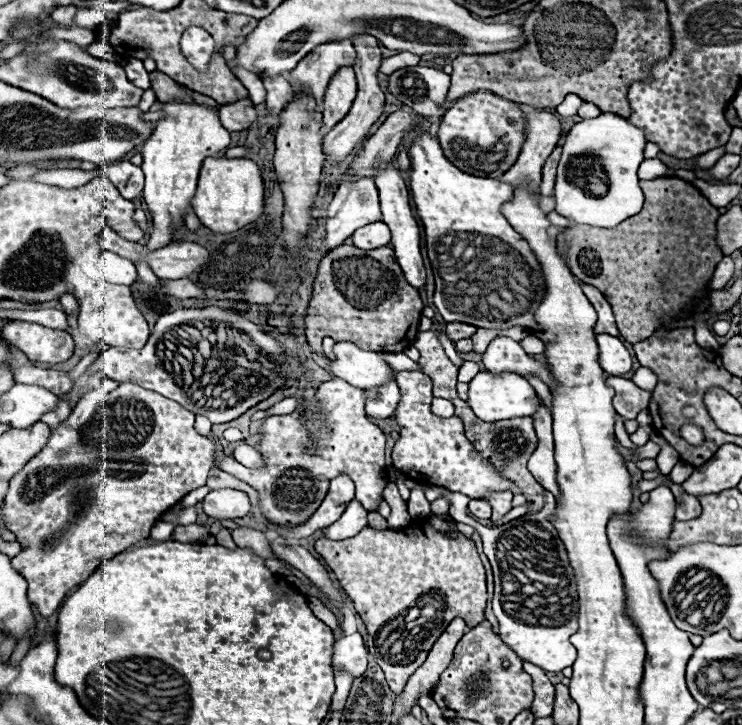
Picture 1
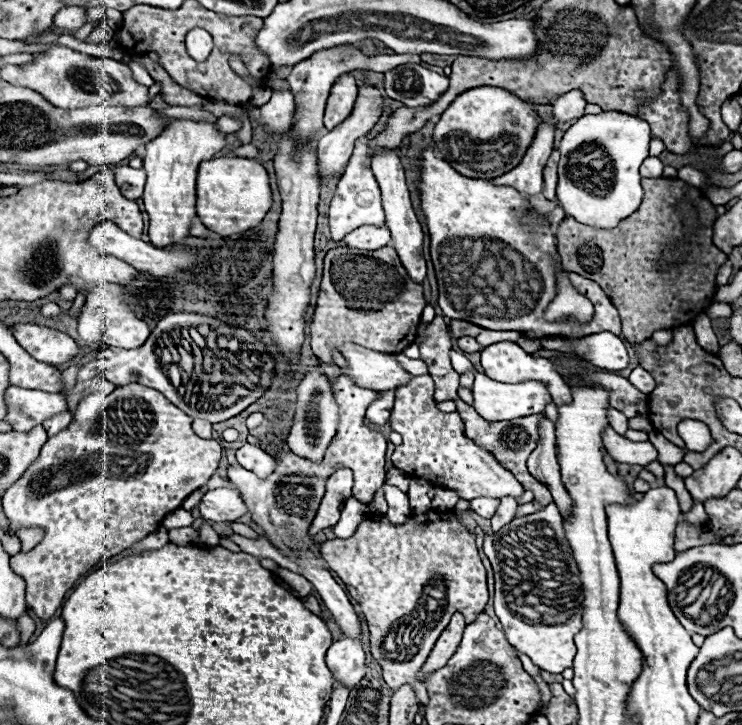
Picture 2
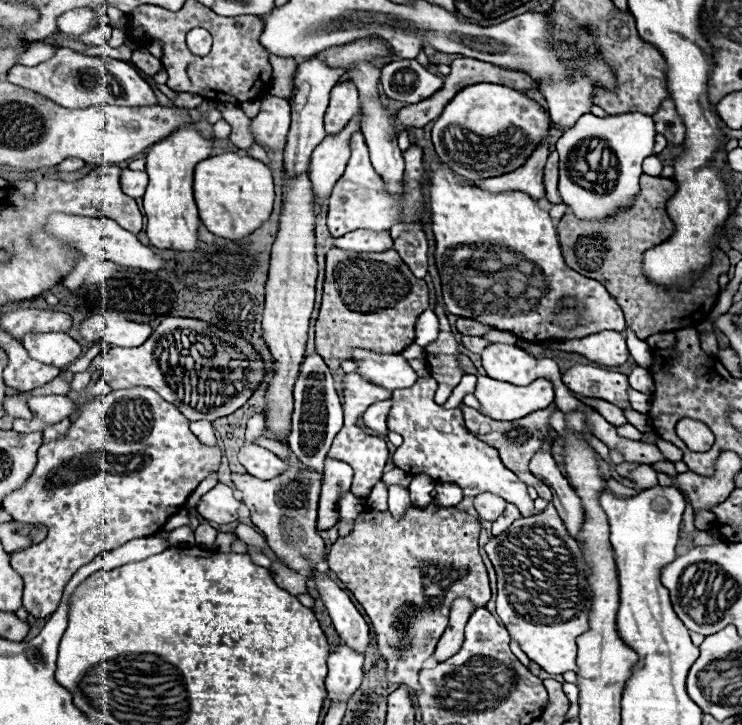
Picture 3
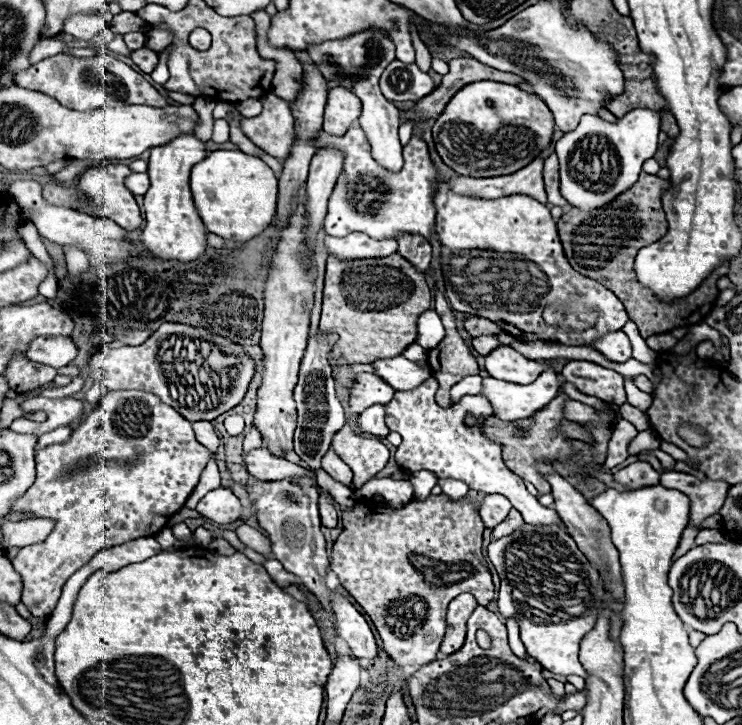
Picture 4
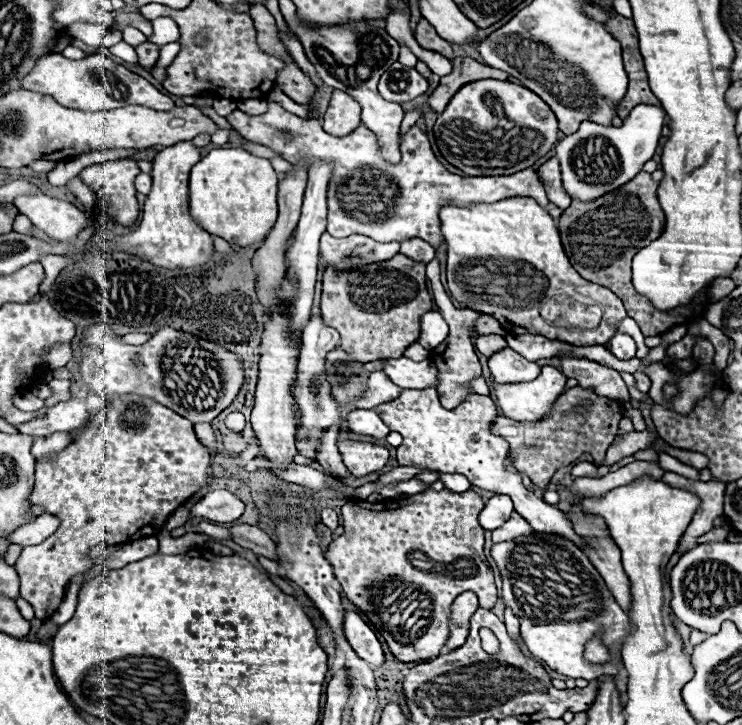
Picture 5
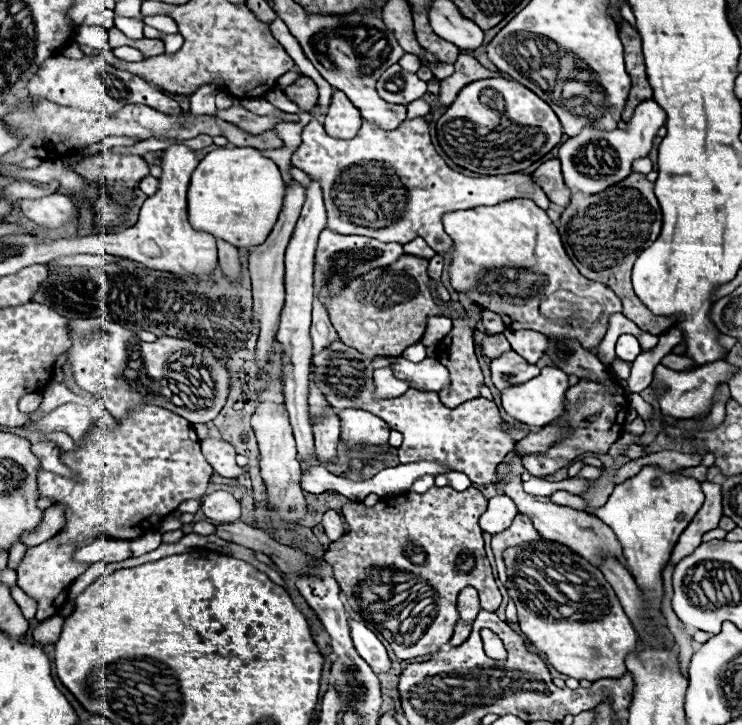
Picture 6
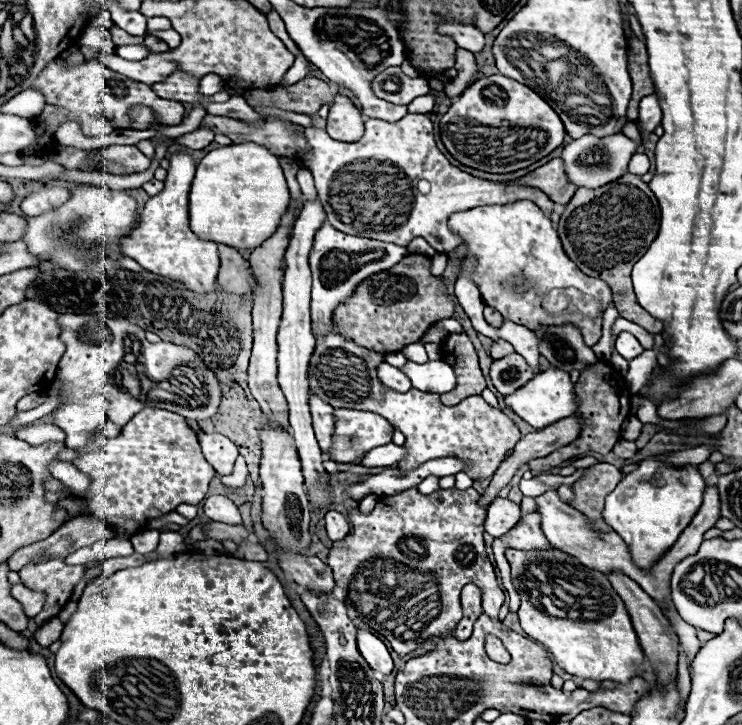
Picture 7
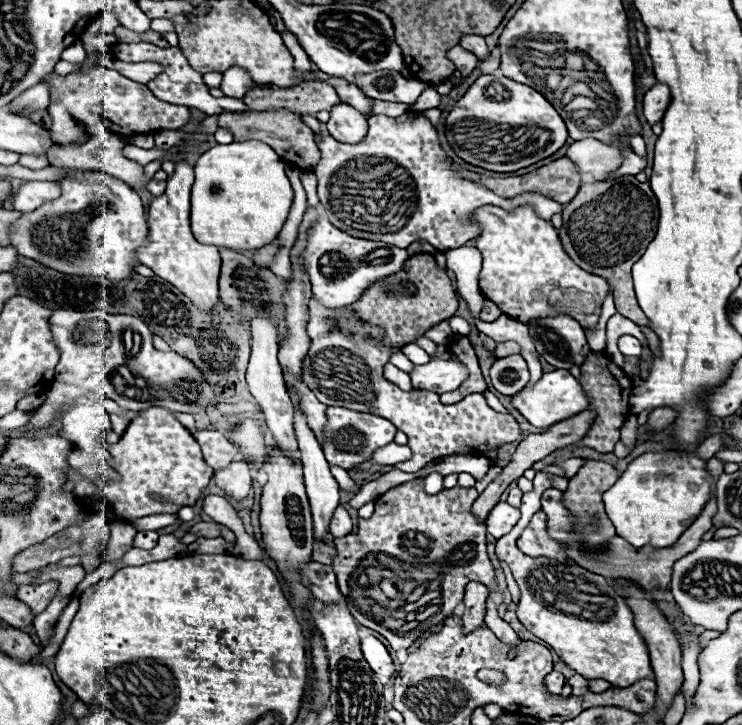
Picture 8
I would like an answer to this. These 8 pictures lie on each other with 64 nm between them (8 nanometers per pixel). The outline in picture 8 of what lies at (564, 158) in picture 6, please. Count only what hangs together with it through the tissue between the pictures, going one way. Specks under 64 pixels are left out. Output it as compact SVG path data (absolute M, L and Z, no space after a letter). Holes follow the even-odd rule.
M656 82L652 90L648 90L644 94L644 100L642 100L642 112L644 112L644 118L650 126L658 124L666 112L666 106L670 102L670 94L668 94L668 86ZM584 138L568 146L566 158L576 164L578 172L590 174L596 182L604 182L612 176L612 172L616 172L616 168L620 168L622 150L624 144L620 138L610 144L596 138Z

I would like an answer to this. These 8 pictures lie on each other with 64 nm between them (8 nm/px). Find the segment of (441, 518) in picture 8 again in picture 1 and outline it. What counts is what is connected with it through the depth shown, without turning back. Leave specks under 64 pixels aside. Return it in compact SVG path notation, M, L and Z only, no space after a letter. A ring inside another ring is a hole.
M418 518L412 522L412 526L402 530L374 530L366 526L354 538L346 538L338 542L318 540L314 546L316 552L332 568L346 596L354 602L356 612L364 620L368 628L368 650L382 666L390 688L394 686L404 690L408 678L426 660L440 632L444 632L444 628L456 616L464 618L468 628L474 628L474 624L480 624L480 620L484 620L486 572L474 542L470 538L464 538L462 534L458 538L450 538L448 534L436 532L424 518ZM426 594L442 602L444 614L442 614L442 622L424 640L424 652L418 654L416 660L410 664L390 664L390 660L384 660L382 654L374 654L379 650L375 645L378 630L388 620L404 614L408 608L414 608L420 596Z

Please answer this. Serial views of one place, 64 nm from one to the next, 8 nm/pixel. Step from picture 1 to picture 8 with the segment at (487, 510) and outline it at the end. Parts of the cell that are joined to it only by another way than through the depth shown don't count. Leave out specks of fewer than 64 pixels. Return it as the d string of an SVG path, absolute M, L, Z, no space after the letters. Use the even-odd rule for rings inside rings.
M498 502L488 518L486 518L486 526L488 526L488 534L492 534L494 538L502 538L504 534L508 534L514 524L520 520L520 510L510 506L508 502Z

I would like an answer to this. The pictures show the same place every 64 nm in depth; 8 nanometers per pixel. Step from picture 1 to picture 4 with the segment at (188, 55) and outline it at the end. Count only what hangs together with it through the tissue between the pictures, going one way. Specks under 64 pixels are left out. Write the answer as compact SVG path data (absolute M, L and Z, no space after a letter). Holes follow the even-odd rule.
M198 28L198 30L194 30L192 34L190 34L190 44L192 44L192 48L196 48L196 50L208 50L208 44L210 44L210 34L206 32L206 30L202 30L202 28Z

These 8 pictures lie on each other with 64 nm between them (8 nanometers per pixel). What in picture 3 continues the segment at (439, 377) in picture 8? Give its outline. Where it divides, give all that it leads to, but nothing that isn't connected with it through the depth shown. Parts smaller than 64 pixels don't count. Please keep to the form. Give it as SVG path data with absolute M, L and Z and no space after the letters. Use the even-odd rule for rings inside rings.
M352 350L352 360L358 364L358 374L380 388L408 388L416 382L416 372L400 354L376 354L368 350Z

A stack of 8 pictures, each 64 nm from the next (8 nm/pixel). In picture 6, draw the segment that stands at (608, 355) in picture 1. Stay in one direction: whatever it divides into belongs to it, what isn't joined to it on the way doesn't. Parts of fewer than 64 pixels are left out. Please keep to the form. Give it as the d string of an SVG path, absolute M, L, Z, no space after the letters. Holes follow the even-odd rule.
M622 334L616 342L616 356L624 362L632 362L642 352L638 340L632 334Z

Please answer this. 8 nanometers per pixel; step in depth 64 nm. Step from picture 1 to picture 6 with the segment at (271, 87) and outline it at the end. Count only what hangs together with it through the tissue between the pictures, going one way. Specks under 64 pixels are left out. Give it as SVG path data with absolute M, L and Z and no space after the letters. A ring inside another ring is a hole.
M238 98L234 100L234 106L232 106L232 108L228 108L228 110L218 110L218 118L228 120L230 124L236 124L238 128L244 128L246 132L252 132L252 134L268 132L268 130L272 130L276 124L288 122L288 120L284 120L284 118L280 118L280 116L274 116L274 114L256 116L256 114L248 112L246 108L242 108ZM312 118L304 128L302 128L302 144L294 150L292 154L292 166L306 170L306 174L316 176L322 182L322 194L324 194L324 204L328 210L328 228L336 234L358 234L358 236L368 236L376 238L380 242L398 242L406 244L418 236L422 236L436 252L444 252L452 248L452 240L444 234L442 228L442 214L450 210L466 210L466 208L476 208L484 204L498 204L504 200L512 198L530 198L534 200L540 208L548 210L550 200L546 198L544 190L532 180L530 174L506 174L506 176L478 176L470 178L460 172L454 172L452 168L446 166L446 162L436 154L432 142L430 142L430 132L428 124L424 118L414 118L414 120L404 120L396 130L380 130L374 128L372 124L364 122L358 136L350 140L338 140L330 138L324 132L324 126ZM378 214L382 220L374 228L374 216Z

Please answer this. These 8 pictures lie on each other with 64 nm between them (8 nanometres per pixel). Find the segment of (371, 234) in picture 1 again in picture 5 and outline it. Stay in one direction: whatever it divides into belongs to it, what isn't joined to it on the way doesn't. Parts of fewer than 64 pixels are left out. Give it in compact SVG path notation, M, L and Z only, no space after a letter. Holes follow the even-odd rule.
M328 232L320 238L320 252L326 266L336 266L338 270L352 270L362 264L390 260L400 252L398 242L376 242L368 236L352 234L348 238L334 238Z

